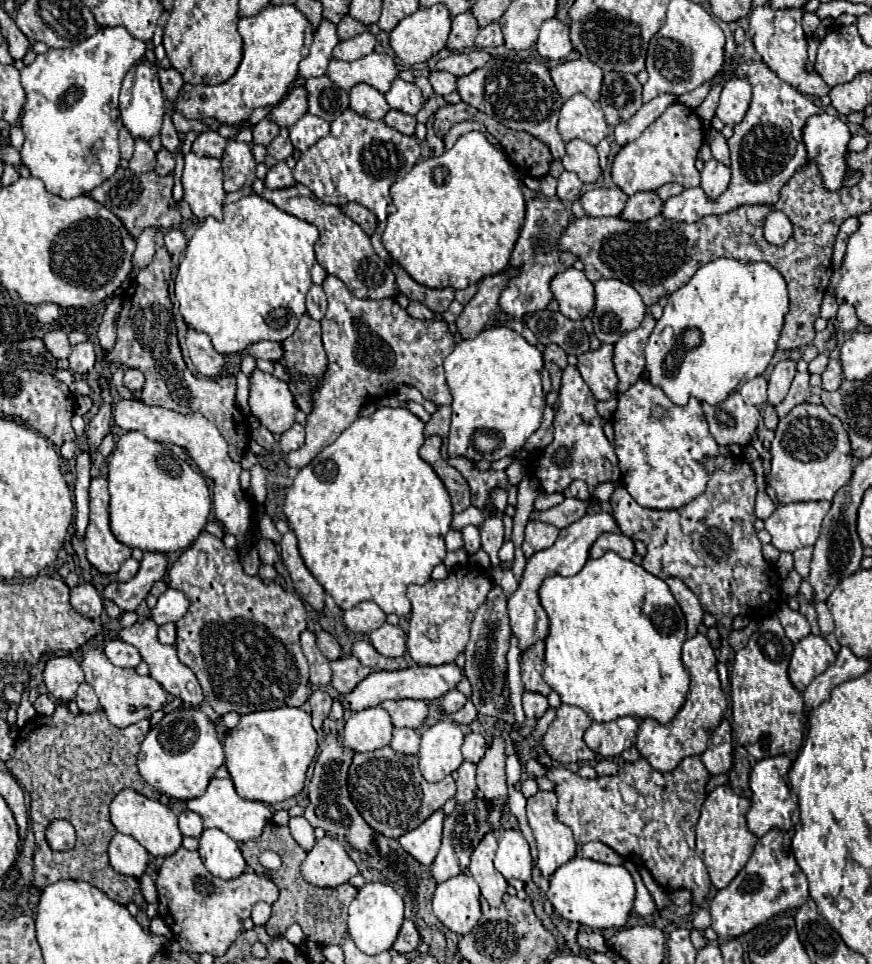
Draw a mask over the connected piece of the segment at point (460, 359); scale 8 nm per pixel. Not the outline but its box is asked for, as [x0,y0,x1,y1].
[444,326,546,462]

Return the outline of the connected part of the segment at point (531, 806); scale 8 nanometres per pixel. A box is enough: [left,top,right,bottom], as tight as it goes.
[526,792,576,878]

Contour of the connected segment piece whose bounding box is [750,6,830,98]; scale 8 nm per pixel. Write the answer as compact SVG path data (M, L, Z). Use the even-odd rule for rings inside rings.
M758 6L750 12L750 38L758 52L758 56L768 64L772 72L776 72L784 82L792 88L808 94L808 96L824 96L830 92L830 86L816 74L806 70L806 36L800 26L802 10L780 10L772 6Z

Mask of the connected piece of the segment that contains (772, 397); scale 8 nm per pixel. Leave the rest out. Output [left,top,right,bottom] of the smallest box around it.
[768,360,796,406]

